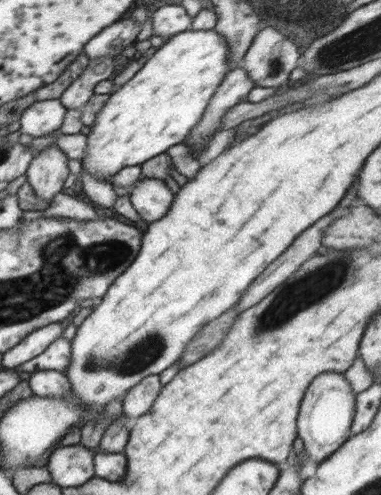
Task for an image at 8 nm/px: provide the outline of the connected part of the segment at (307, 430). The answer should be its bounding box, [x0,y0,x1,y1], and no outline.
[297,372,356,464]

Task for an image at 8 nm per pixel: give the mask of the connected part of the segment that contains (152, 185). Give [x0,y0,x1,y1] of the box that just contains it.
[129,177,174,223]

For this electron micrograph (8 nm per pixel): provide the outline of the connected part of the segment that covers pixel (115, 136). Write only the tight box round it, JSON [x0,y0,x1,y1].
[81,29,230,181]

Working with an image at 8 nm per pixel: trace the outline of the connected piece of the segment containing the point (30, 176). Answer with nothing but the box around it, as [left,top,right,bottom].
[26,145,70,203]

